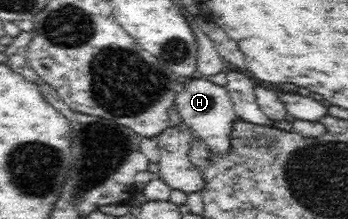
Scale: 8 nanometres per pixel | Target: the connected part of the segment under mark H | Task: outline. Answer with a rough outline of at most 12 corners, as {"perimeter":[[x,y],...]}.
{"perimeter":[[204,77],[174,108],[211,152],[228,154],[236,115],[228,90]]}

